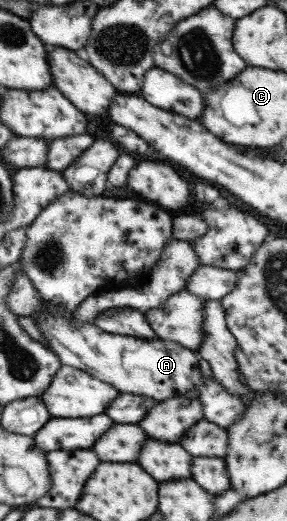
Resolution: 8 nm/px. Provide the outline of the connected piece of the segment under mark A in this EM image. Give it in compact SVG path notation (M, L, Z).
M70 190L59 198L55 197L47 207L41 209L33 222L25 227L27 239L20 249L17 263L21 265L21 271L29 278L38 296L44 301L44 307L48 309L46 314L32 320L51 351L59 358L61 365L89 373L91 377L107 382L119 393L143 395L155 402L183 396L187 391L196 389L204 419L226 429L242 416L245 403L237 394L226 392L220 383L212 377L206 378L201 373L198 366L199 357L195 351L167 340L140 339L105 333L94 324L77 323L72 318L75 308L89 294L95 293L101 285L106 283L127 285L137 283L139 278L147 279L161 257L162 247L172 238L172 219L167 211L147 201L139 203L133 199L85 197Z

